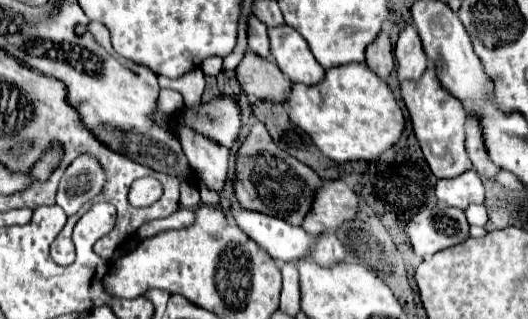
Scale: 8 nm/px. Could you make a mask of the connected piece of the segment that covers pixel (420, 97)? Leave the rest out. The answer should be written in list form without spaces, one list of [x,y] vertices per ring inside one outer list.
[[[429,67],[417,83],[405,81],[401,85],[401,99],[409,111],[413,133],[421,145],[423,157],[437,179],[453,178],[473,169],[465,151],[465,137],[463,137],[465,109],[453,95],[449,95],[439,85],[433,67]]]

